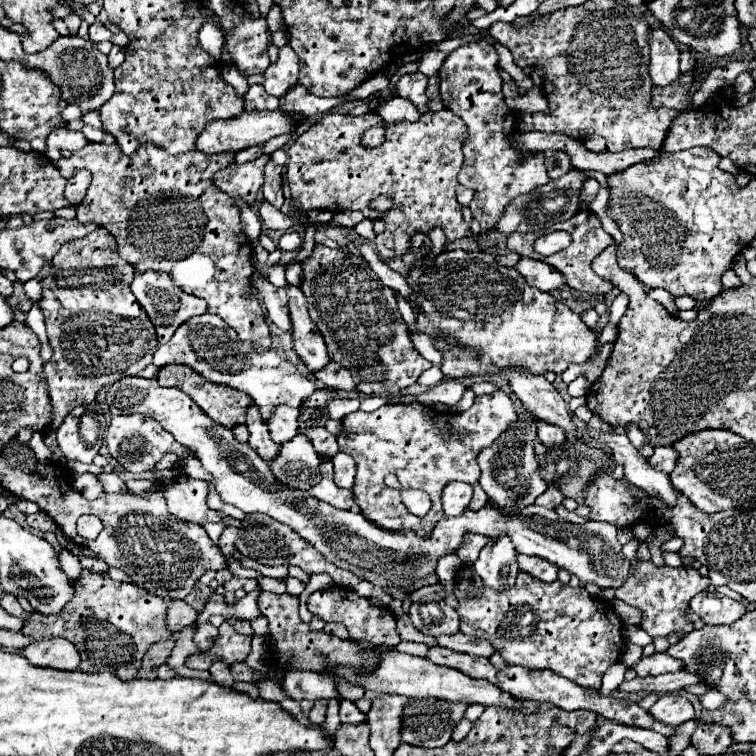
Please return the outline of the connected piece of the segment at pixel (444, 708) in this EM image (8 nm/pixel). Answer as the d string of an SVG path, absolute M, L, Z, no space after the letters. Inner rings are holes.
M412 697L402 711L402 741L418 747L440 747L452 739L454 727L470 705L464 701L438 701Z

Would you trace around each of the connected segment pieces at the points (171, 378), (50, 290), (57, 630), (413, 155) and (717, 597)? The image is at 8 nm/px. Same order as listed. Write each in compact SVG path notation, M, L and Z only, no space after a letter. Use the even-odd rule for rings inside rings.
M164 365L160 371L158 371L158 383L162 387L176 387L176 389L184 389L184 393L188 397L192 397L192 401L196 401L200 405L200 409L218 425L224 425L228 429L232 429L234 425L240 425L246 421L246 409L250 405L250 395L242 393L242 391L236 391L232 387L226 387L226 385L216 385L212 381L208 381L206 377L202 377L200 373L196 373L194 369L186 367L186 365Z
M100 227L84 239L76 239L62 245L62 249L52 259L52 269L42 279L42 295L38 301L48 329L48 341L54 349L52 361L44 365L44 375L54 411L50 425L51 429L55 429L53 431L57 431L64 417L74 407L92 403L102 387L112 385L126 375L138 375L146 365L152 363L152 353L156 351L158 343L156 331L142 305L138 305L134 293L130 293L134 267L128 261L124 261L116 249L118 245L112 233Z
M84 571L82 579L72 585L74 597L66 611L48 617L34 611L22 627L22 633L34 639L68 639L80 653L80 671L84 673L110 671L118 679L134 679L142 665L144 653L156 641L172 635L166 629L166 607L170 599L150 595L134 583L112 581L108 575L96 575L90 571Z
M376 111L352 117L352 115L340 115L340 113L326 113L318 119L318 123L312 123L288 149L288 165L286 165L286 179L292 191L294 203L300 203L304 211L310 209L328 209L328 211L344 211L344 209L356 209L362 211L366 219L382 219L386 229L376 235L376 251L384 259L400 257L410 251L412 235L424 233L428 235L430 229L440 227L448 241L462 239L470 235L470 225L462 219L462 207L456 201L456 187L458 187L458 171L464 163L462 155L462 143L466 139L466 125L464 121L454 115L452 111L430 111L422 115L416 123L398 123L398 125L386 125L382 123L380 115ZM372 125L384 125L386 127L386 141L376 149L364 149L360 145L360 137L366 129ZM378 195L388 195L394 199L394 207L386 213L378 213L370 209L370 199Z
M718 591L698 593L690 601L690 607L702 617L706 625L730 625L746 613L746 607L740 601L734 601Z

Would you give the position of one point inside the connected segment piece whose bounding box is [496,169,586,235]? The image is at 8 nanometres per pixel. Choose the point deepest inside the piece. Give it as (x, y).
(556, 201)

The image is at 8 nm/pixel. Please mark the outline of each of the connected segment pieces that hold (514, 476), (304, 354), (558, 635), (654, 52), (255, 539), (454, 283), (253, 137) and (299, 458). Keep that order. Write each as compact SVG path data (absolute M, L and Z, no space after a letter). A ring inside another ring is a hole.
M526 409L518 411L518 421L506 429L488 449L484 449L478 457L482 475L480 475L480 487L488 495L488 503L492 507L498 507L502 515L512 517L514 513L520 513L520 509L534 505L536 497L540 497L548 483L542 481L538 473L538 455L534 453L534 443L536 443L536 423L538 417L534 413L526 413Z
M292 285L286 291L288 291L290 317L294 323L294 333L292 333L294 349L304 359L310 371L318 371L330 361L322 335L318 333L318 327L314 325L314 321L308 315L308 303L306 303L304 293Z
M462 565L456 573L454 595L458 599L460 631L488 639L510 665L550 669L580 687L598 691L602 675L622 655L622 623L612 603L588 595L584 587L544 583L520 571L508 591L494 591L482 585L482 579L470 565Z
M650 27L650 77L654 85L664 87L680 77L680 49L662 27Z
M252 513L246 515L242 519L242 525L238 527L238 537L236 537L236 549L262 563L262 565L270 565L270 567L278 567L278 565L296 565L300 569L304 569L306 573L330 573L332 577L340 575L340 571L328 563L322 553L318 553L308 541L304 541L302 537L298 537L298 533L294 533L294 529L290 529L288 525L282 525L278 521L274 521L272 517L266 517L262 513Z
M444 251L436 259L426 259L422 261L422 267L410 271L408 283L412 287L412 301L420 305L416 311L418 329L426 333L442 353L442 373L450 379L494 377L500 369L512 367L522 367L540 375L550 369L560 375L572 363L586 363L598 345L596 333L580 315L570 311L566 303L558 303L550 293L530 287L516 269L498 265L494 255L484 251ZM446 337L460 339L464 349L454 347Z
M250 111L250 113L240 113L238 117L232 117L230 121L210 121L206 129L198 135L196 141L196 151L200 153L222 153L222 151L240 151L258 143L264 143L276 135L290 133L296 129L296 121L282 111Z
M304 433L282 445L282 453L270 461L278 481L286 481L292 489L312 489L322 479L320 455L314 453L312 443Z

